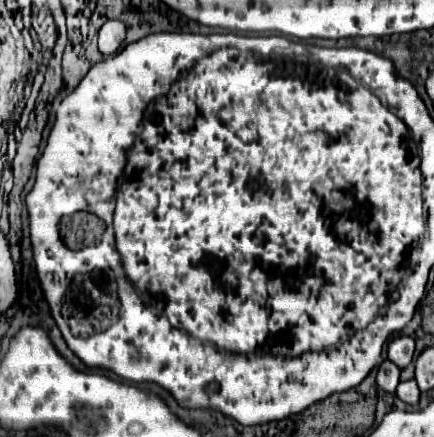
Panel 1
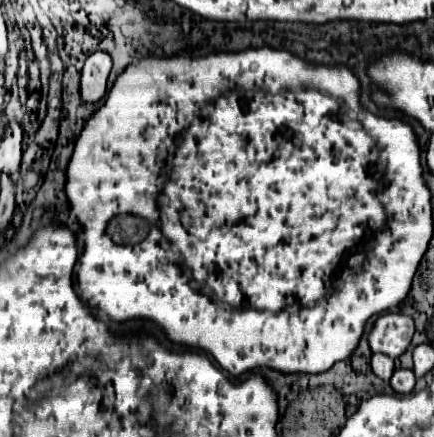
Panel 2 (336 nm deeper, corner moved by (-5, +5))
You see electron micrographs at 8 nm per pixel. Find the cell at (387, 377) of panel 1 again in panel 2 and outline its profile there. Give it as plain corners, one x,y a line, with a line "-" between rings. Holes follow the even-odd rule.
375,353
371,357
371,369
373,369
373,373
377,377
381,377
383,381
389,381
391,375
393,375
393,369
395,369
393,367
393,359
387,357
387,355
383,355
383,353

